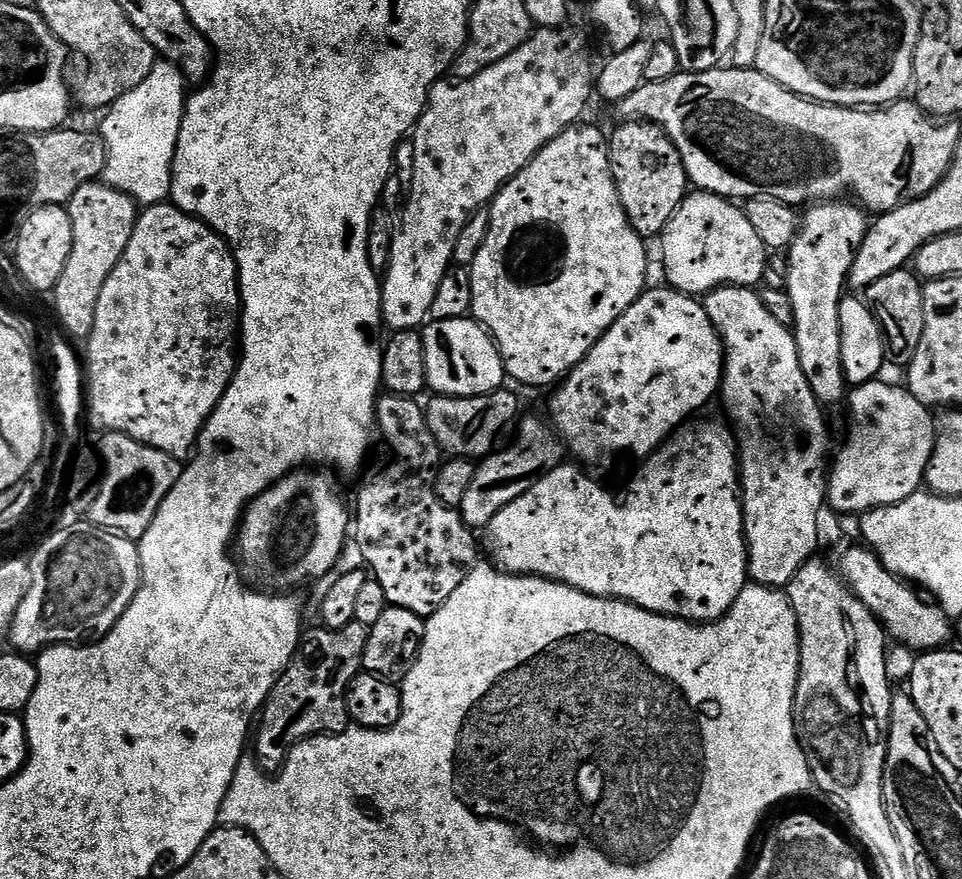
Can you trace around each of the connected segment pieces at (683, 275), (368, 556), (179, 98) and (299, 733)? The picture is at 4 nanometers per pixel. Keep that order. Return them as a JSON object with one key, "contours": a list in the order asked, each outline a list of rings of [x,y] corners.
{"contours":[[[[693,191],[685,196],[684,201],[678,206],[678,210],[670,218],[670,222],[665,226],[662,233],[662,241],[664,240],[664,276],[669,285],[675,288],[677,292],[684,292],[693,298],[703,297],[705,294],[712,292],[715,288],[725,286],[756,286],[756,283],[764,276],[764,255],[766,249],[762,238],[758,238],[758,230],[754,230],[754,226],[750,226],[750,218],[744,213],[743,207],[739,203],[733,202],[723,196],[715,196],[713,192]]],[[[384,394],[376,401],[376,428],[378,436],[384,439],[384,453],[380,456],[380,461],[372,468],[372,473],[364,480],[364,489],[360,492],[360,497],[356,500],[356,508],[354,504],[354,544],[360,547],[360,556],[365,560],[363,563],[370,569],[371,575],[382,586],[382,590],[386,590],[386,598],[389,605],[402,610],[410,610],[414,614],[418,614],[421,618],[433,616],[436,609],[446,602],[446,598],[450,598],[450,594],[454,594],[454,590],[458,590],[458,586],[462,586],[462,582],[466,578],[466,574],[470,574],[470,570],[478,562],[476,556],[476,540],[478,544],[478,536],[473,529],[469,528],[467,522],[461,518],[459,511],[454,508],[447,508],[440,501],[436,493],[436,472],[442,463],[442,453],[438,442],[434,438],[434,434],[430,434],[430,426],[424,417],[424,408],[419,399],[410,396],[394,396]]],[[[158,62],[134,90],[114,101],[103,113],[104,121],[98,125],[108,151],[103,181],[126,193],[139,205],[162,204],[171,197],[172,163],[186,103],[184,84],[186,77],[177,64]]],[[[355,622],[342,626],[341,628],[325,628],[323,626],[317,626],[303,633],[300,641],[299,648],[296,649],[294,658],[286,666],[286,670],[278,678],[278,682],[272,688],[271,694],[268,695],[268,699],[264,702],[264,707],[258,716],[258,727],[254,732],[254,744],[256,740],[256,752],[254,751],[255,759],[258,761],[261,768],[269,774],[275,774],[280,771],[284,766],[284,761],[288,759],[288,751],[295,744],[299,744],[301,740],[306,740],[310,736],[323,736],[325,734],[339,734],[349,727],[350,721],[348,719],[348,707],[346,706],[346,694],[348,693],[348,687],[350,682],[356,675],[361,672],[364,667],[364,651],[366,650],[366,642],[368,641],[368,628],[357,624]]]]}

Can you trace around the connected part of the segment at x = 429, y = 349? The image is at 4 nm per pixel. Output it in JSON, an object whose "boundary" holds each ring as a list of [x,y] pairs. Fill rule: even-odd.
{"boundary":[[[472,318],[432,320],[422,328],[427,387],[441,396],[481,396],[505,387],[504,360],[487,328]]]}

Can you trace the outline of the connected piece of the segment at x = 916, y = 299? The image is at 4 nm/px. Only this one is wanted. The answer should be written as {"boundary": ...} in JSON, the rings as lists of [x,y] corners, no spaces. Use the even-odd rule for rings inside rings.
{"boundary":[[[902,267],[894,274],[886,274],[886,278],[878,278],[866,289],[866,303],[871,308],[876,321],[884,335],[884,350],[889,365],[907,366],[918,354],[918,342],[922,342],[924,329],[924,284],[915,271]]]}

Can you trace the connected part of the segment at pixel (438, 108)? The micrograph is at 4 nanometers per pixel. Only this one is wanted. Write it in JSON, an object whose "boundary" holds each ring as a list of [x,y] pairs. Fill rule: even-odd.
{"boundary":[[[537,27],[528,40],[522,42],[522,46],[518,46],[518,50],[514,50],[514,54],[506,54],[506,58],[502,58],[502,62],[494,62],[494,66],[482,70],[482,74],[474,74],[474,78],[469,80],[456,80],[451,82],[452,84],[438,82],[429,92],[428,105],[425,106],[424,113],[416,121],[415,129],[410,136],[410,141],[412,140],[412,193],[408,196],[408,209],[404,212],[404,225],[401,228],[399,225],[398,231],[393,235],[388,270],[382,276],[380,301],[384,311],[384,323],[392,332],[411,332],[419,329],[429,319],[428,311],[434,303],[434,293],[438,290],[438,282],[442,282],[446,270],[453,267],[454,246],[458,246],[458,234],[462,234],[466,222],[470,222],[470,218],[480,208],[491,205],[501,188],[511,182],[551,140],[558,138],[558,134],[573,127],[583,117],[580,115],[587,110],[588,99],[594,96],[592,56],[588,53],[588,44],[584,41],[583,34],[568,27]]]}

